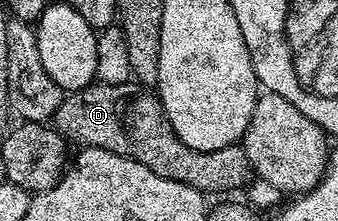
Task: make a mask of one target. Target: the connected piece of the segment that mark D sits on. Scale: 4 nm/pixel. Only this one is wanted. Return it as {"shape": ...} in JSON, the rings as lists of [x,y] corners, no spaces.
{"shape":[[[131,80],[113,85],[93,83],[79,89],[77,93],[68,93],[64,102],[58,107],[54,128],[73,146],[76,144],[76,147],[114,151],[126,159],[142,163],[142,167],[150,167],[150,171],[154,171],[154,175],[162,175],[162,179],[174,179],[178,183],[186,183],[186,187],[194,187],[205,195],[211,193],[228,195],[231,194],[228,193],[231,189],[243,190],[253,176],[252,165],[239,144],[218,147],[218,151],[194,151],[194,147],[186,147],[186,143],[178,139],[174,127],[170,127],[170,119],[162,107],[159,96],[151,88],[133,83]]]}

